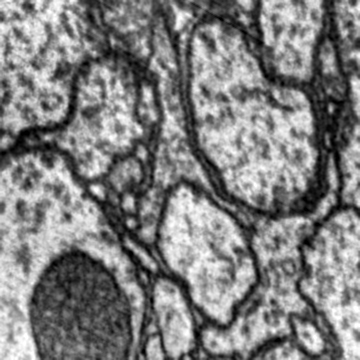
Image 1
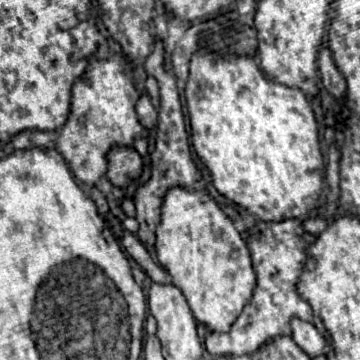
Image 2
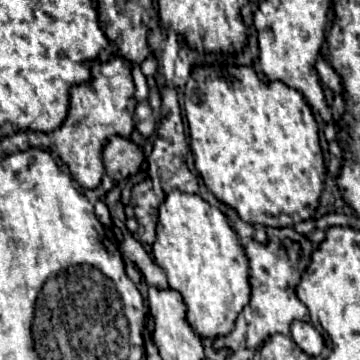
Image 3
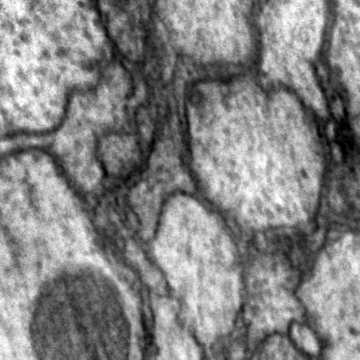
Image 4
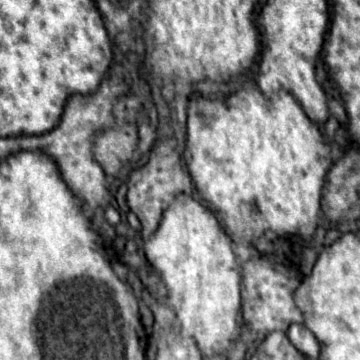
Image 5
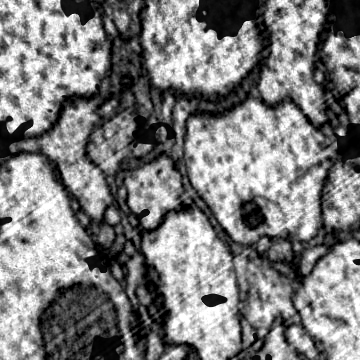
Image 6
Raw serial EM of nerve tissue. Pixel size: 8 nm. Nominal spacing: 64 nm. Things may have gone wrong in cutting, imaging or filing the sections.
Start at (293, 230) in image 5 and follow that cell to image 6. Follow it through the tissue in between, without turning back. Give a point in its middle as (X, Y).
(261, 168)

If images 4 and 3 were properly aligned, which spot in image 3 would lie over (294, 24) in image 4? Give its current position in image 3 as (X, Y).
(294, 24)

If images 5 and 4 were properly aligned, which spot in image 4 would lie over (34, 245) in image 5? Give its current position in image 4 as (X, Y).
(34, 245)

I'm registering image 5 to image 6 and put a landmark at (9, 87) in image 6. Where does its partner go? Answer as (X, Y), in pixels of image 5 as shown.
(9, 87)

